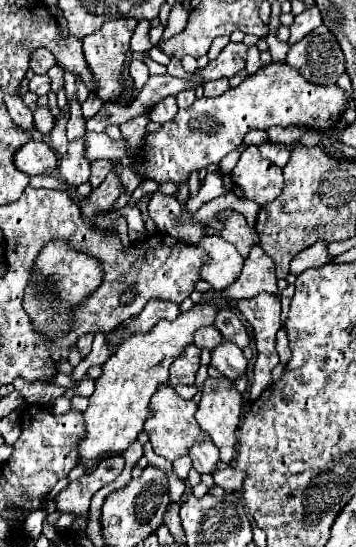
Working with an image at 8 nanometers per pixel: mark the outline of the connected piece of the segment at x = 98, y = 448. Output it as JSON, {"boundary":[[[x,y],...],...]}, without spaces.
{"boundary":[[[199,303],[191,311],[181,313],[175,321],[159,321],[149,333],[135,333],[119,345],[119,349],[103,365],[103,375],[95,381],[95,393],[89,397],[89,407],[83,413],[87,437],[79,443],[79,453],[87,473],[99,465],[99,457],[107,451],[121,455],[143,431],[145,419],[151,417],[151,397],[159,385],[167,385],[169,367],[175,361],[175,355],[183,353],[187,345],[193,343],[193,335],[199,327],[215,323],[217,305]]]}

